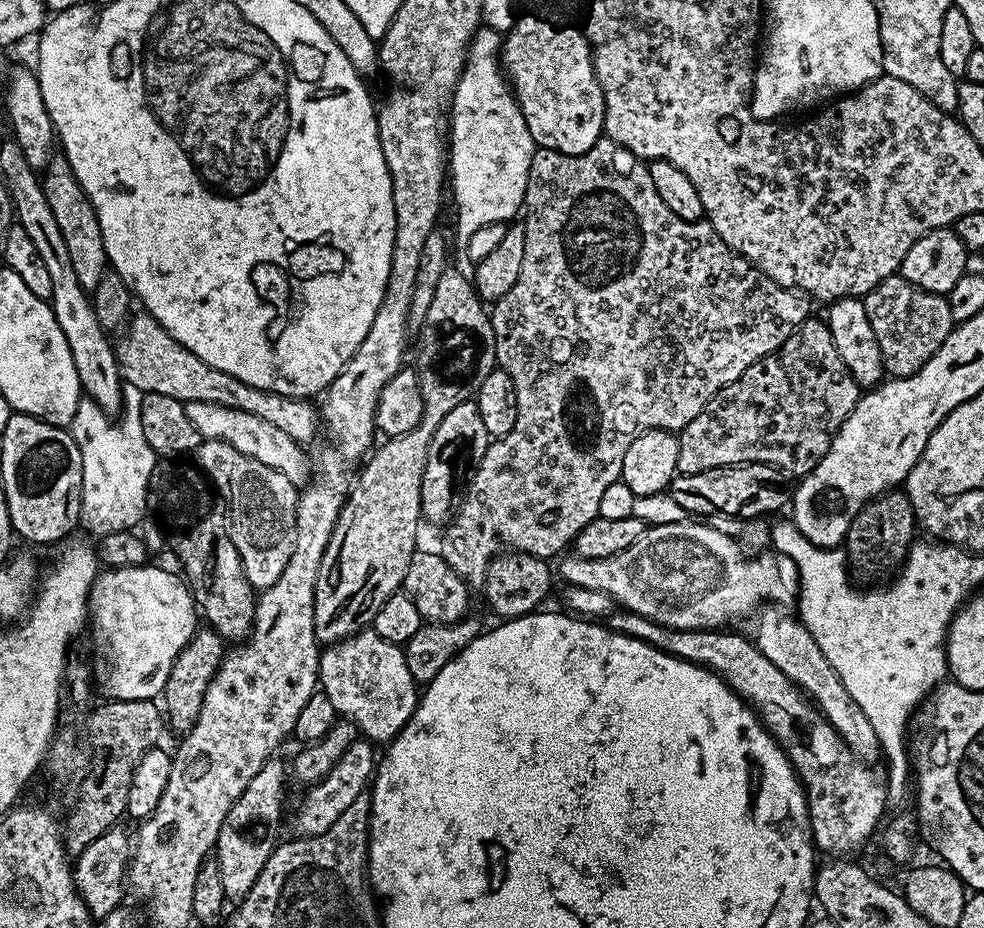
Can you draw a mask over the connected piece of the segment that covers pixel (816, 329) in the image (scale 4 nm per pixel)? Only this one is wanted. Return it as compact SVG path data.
M809 318L782 342L778 350L764 356L748 367L734 382L730 382L690 422L680 429L677 473L702 474L715 468L729 468L732 464L771 464L796 478L803 478L822 462L838 434L842 422L860 401L862 389L846 370L846 362L834 346L827 323Z

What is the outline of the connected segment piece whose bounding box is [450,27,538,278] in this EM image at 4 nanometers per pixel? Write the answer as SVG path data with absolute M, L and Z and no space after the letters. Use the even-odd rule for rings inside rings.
M481 27L476 37L472 39L472 44L468 48L468 61L464 64L464 69L460 75L459 82L456 83L456 91L452 93L450 101L450 196L456 199L456 234L452 236L452 266L459 270L463 276L473 277L475 275L475 261L469 258L466 249L470 246L471 235L484 226L512 222L517 219L518 213L524 207L524 195L526 194L526 182L530 174L530 162L536 153L537 144L532 140L530 130L526 126L526 118L522 114L520 104L504 75L504 69L500 62L500 49L502 47L501 33L495 32L493 28Z

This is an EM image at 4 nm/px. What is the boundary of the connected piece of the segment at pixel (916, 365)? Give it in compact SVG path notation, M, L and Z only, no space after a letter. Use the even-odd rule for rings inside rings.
M899 274L874 286L863 301L874 338L878 338L885 373L892 378L913 376L939 350L942 342L946 342L954 327L950 306L941 293L916 288Z

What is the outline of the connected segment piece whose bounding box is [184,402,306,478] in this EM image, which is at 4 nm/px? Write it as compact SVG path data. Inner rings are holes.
M190 402L184 409L203 439L228 442L234 450L242 450L242 454L293 478L299 477L303 464L305 467L305 449L290 434L278 430L278 426L270 426L270 422L262 422L262 418L254 418L254 414L246 414L246 410L230 410L230 406L218 406L214 402Z

